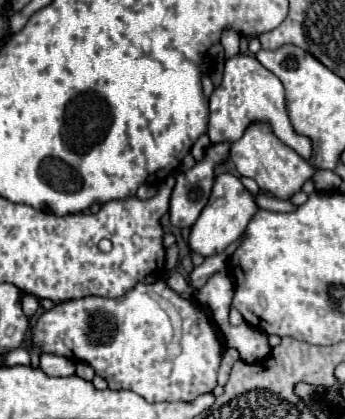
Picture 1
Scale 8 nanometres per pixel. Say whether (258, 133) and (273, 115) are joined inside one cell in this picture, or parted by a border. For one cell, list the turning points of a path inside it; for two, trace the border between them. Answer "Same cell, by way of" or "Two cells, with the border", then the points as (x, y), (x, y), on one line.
Two cells, with the border (231, 144), (241, 139), (250, 125), (265, 123), (270, 126), (272, 133), (284, 145), (296, 151), (300, 157), (309, 160)

